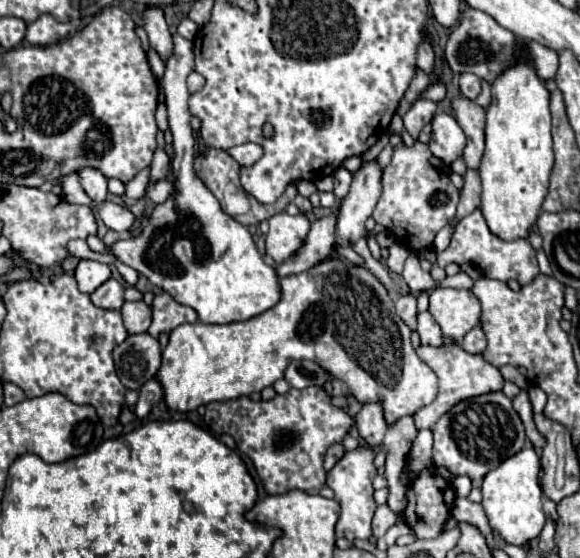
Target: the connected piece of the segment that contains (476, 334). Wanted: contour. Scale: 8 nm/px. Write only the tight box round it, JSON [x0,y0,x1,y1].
[462,326,486,354]

